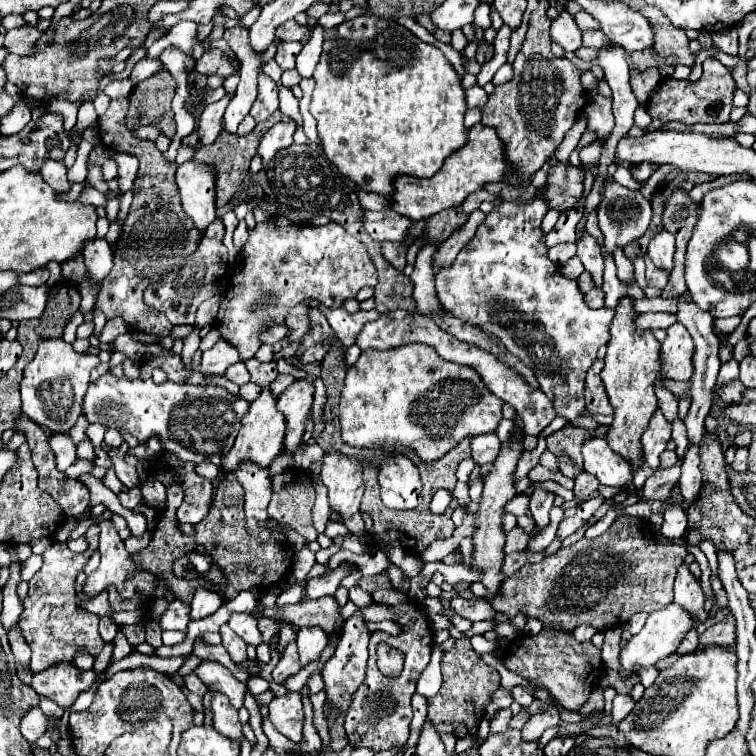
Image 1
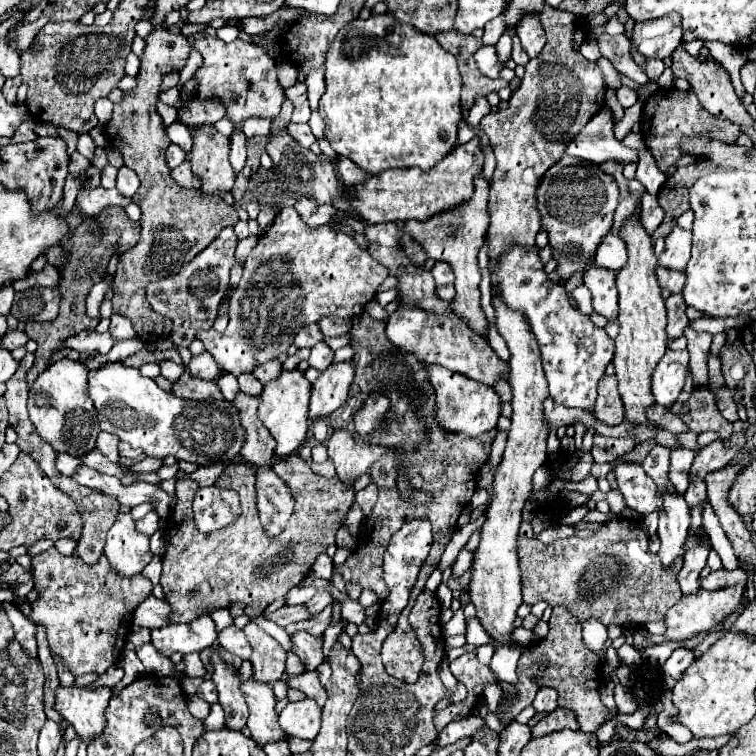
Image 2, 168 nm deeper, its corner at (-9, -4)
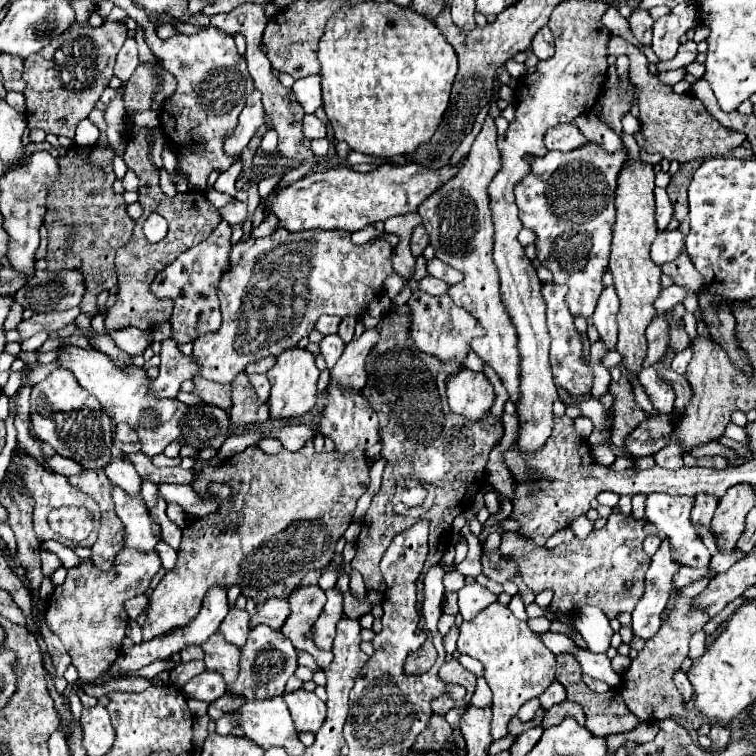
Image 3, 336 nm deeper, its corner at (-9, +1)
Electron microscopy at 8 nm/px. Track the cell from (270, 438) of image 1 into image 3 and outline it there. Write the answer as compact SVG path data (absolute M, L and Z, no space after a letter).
M293 347L277 357L277 363L267 371L267 377L271 381L271 397L267 401L269 405L269 415L279 419L279 417L301 417L307 415L315 407L315 397L317 397L317 377L319 369L315 367L313 353Z

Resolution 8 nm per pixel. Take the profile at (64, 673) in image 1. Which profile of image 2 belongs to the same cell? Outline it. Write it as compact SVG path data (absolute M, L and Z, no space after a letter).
M79 686L57 688L57 710L73 724L77 734L89 744L105 730L105 708L111 698L109 688L87 690Z

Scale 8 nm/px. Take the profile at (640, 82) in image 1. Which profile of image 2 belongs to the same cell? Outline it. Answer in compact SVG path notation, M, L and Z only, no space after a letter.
M635 46L631 48L631 52L633 52L635 62L647 70L647 76L649 76L651 80L657 80L657 78L663 74L663 70L665 70L663 60L651 60L651 58L645 58L643 54L637 54L637 48L635 48Z

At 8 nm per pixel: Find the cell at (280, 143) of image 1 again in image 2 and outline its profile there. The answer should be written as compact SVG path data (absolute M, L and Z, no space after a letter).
M291 122L291 124L287 126L287 130L289 130L289 134L291 134L303 148L309 148L309 146L315 142L315 136L313 136L309 124L293 124L293 122Z

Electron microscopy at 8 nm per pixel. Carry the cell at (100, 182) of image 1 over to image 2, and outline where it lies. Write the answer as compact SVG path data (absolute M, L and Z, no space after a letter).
M85 132L85 134L79 134L79 142L77 142L77 152L81 152L85 158L93 158L93 152L95 152L95 142L93 138Z

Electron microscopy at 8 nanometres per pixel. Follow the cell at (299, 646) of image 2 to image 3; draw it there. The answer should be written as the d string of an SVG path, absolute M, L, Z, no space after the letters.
M327 589L327 603L323 607L323 613L311 627L311 639L317 649L329 651L335 639L335 627L343 613L343 595L337 589Z

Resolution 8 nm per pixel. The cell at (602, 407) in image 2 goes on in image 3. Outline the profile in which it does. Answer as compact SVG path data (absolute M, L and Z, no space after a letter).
M621 377L619 381L611 381L609 393L615 397L613 403L613 425L611 425L611 441L623 449L625 437L643 421L647 415L637 407L635 397L633 397L633 387L627 381L627 377Z

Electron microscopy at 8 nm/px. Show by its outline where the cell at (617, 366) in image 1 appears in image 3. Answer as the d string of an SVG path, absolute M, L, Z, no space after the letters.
M629 159L625 163L625 169L619 177L617 185L617 221L613 227L613 239L611 239L611 261L609 269L615 279L615 291L621 299L621 311L617 315L619 323L619 339L617 339L617 351L621 353L621 363L631 375L639 375L645 353L647 353L647 337L645 329L657 315L655 311L655 299L661 293L661 267L653 263L649 251L653 245L653 239L657 237L657 223L655 223L655 201L653 201L653 189L655 189L655 173L653 165Z

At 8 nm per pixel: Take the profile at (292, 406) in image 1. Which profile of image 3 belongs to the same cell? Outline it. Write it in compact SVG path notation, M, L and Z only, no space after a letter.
M367 329L357 341L347 343L343 355L331 369L329 383L337 383L339 387L361 391L367 379L365 359L369 355L369 349L377 343L377 339L379 339L379 333L375 329Z

